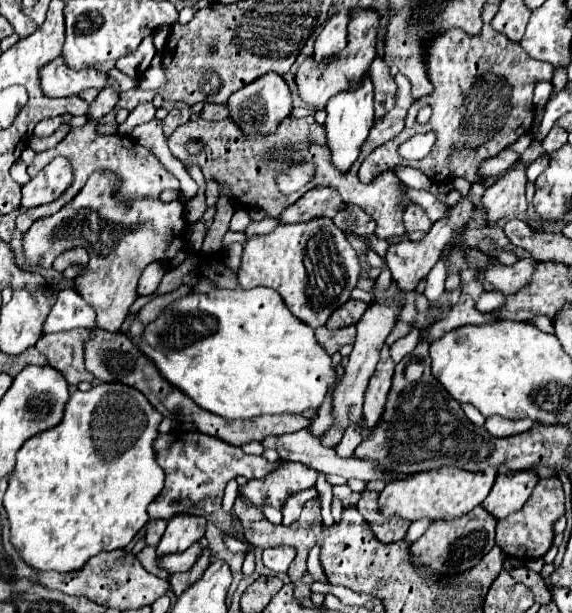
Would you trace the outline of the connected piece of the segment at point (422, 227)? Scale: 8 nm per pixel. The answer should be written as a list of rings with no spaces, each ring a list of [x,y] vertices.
[[[409,202],[407,208],[405,208],[405,218],[403,218],[403,222],[405,222],[405,228],[407,228],[407,230],[419,230],[419,232],[429,232],[431,226],[433,226],[433,222],[429,222],[425,210],[421,210],[419,206],[415,206],[415,204],[411,204],[411,202]]]

